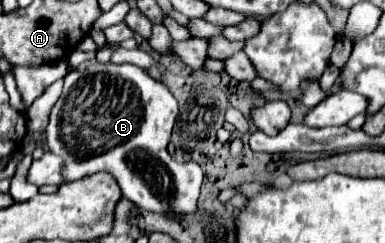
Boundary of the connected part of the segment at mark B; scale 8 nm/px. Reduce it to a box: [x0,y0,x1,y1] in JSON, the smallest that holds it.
[46,63,204,213]

